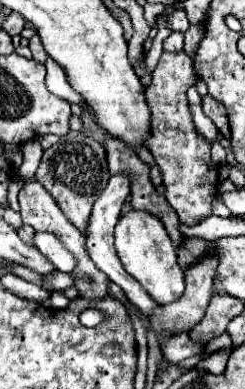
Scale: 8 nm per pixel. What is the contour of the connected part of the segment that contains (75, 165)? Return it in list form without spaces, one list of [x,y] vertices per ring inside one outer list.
[[[70,131],[68,135],[60,137],[58,143],[44,151],[42,163],[36,171],[36,179],[50,191],[66,219],[74,223],[82,233],[86,233],[86,219],[90,219],[94,199],[98,199],[100,191],[104,191],[110,179],[106,151],[102,145],[98,145],[96,139],[92,139],[84,131]]]

